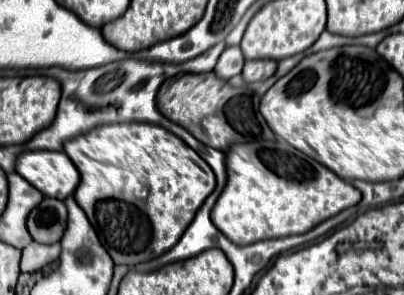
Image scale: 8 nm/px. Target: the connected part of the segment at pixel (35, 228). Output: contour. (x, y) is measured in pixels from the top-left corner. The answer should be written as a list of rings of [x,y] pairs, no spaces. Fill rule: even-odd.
[[[46,197],[28,215],[28,233],[36,243],[58,243],[66,227],[66,207],[60,199]]]

